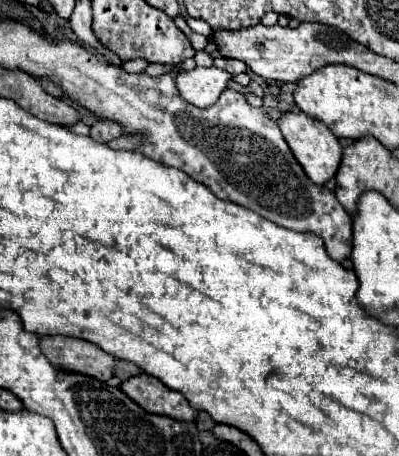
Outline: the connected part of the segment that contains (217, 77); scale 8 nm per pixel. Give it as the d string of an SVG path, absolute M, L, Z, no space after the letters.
M195 67L193 71L179 73L175 81L181 97L191 105L211 107L219 99L219 93L227 89L231 75L217 67Z

